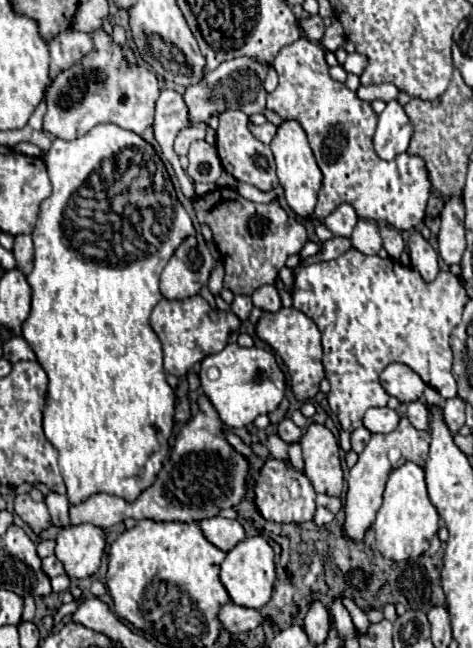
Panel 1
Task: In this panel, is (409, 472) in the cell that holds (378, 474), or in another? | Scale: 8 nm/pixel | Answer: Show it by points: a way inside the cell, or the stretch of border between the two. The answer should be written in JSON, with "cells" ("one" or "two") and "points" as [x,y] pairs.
{"cells":"two","points":[[372,528],[377,512],[382,506],[385,486],[392,471],[395,471],[399,466],[408,461],[413,461],[420,465],[420,467],[423,467]]}

